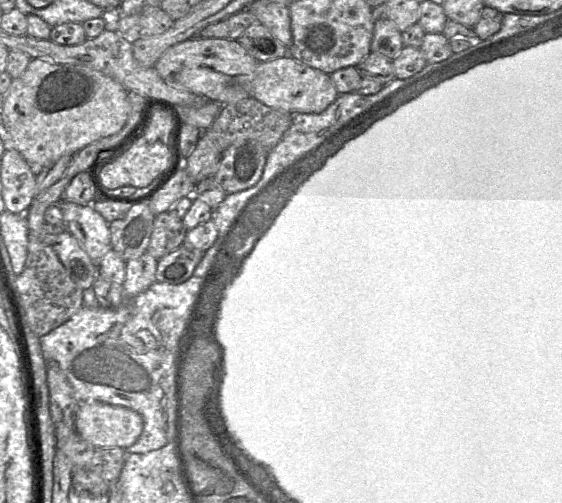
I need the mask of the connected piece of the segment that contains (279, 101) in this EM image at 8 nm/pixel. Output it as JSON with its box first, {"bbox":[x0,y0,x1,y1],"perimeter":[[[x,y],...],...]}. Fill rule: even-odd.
{"bbox":[252,55,338,113],"perimeter":[[[287,55],[260,62],[252,82],[252,97],[261,103],[286,113],[321,113],[338,96],[330,75],[311,68]]]}

